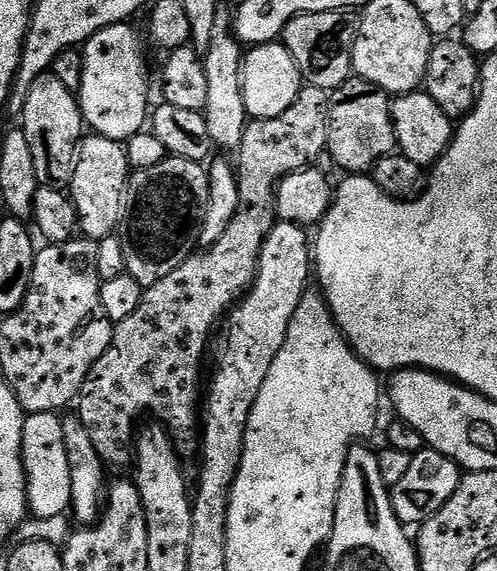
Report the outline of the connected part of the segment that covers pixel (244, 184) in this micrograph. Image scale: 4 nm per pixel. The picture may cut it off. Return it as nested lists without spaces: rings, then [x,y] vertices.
[[[304,85],[303,90],[297,96],[297,100],[293,100],[293,104],[289,104],[289,108],[285,108],[285,112],[281,112],[281,116],[273,116],[272,118],[256,118],[248,121],[243,139],[237,151],[237,173],[239,175],[239,203],[237,204],[237,216],[233,216],[233,224],[229,224],[229,228],[225,232],[225,236],[221,236],[221,240],[217,240],[211,246],[200,249],[194,254],[190,254],[185,260],[185,264],[181,264],[181,268],[173,268],[173,272],[169,272],[169,276],[165,276],[165,280],[157,280],[157,284],[146,287],[143,292],[141,304],[137,304],[137,308],[130,316],[125,316],[125,320],[114,323],[111,332],[111,343],[109,348],[105,348],[105,352],[101,356],[101,360],[97,360],[97,364],[93,364],[93,368],[89,372],[89,376],[85,380],[85,384],[81,388],[77,399],[77,417],[81,420],[81,424],[85,424],[85,432],[89,432],[89,440],[93,440],[93,448],[97,448],[97,452],[103,457],[104,463],[128,461],[129,451],[133,446],[133,439],[137,434],[137,425],[135,421],[138,418],[143,418],[146,414],[152,414],[154,421],[162,426],[168,434],[171,435],[176,447],[180,451],[191,450],[200,445],[201,442],[201,386],[199,390],[199,381],[203,378],[203,353],[207,350],[207,341],[211,338],[211,333],[215,330],[215,325],[224,321],[225,315],[242,299],[243,295],[251,288],[252,282],[255,280],[255,273],[259,267],[259,257],[263,248],[263,241],[269,236],[269,232],[274,228],[277,215],[275,212],[275,187],[279,181],[285,176],[289,176],[298,170],[306,170],[317,160],[318,153],[327,149],[327,137],[329,136],[329,101],[328,91],[317,88],[316,86]]]

